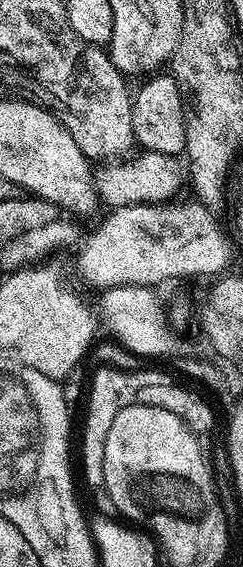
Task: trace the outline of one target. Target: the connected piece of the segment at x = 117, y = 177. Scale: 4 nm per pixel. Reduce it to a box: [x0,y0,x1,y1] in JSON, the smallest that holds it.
[93,151,186,209]

